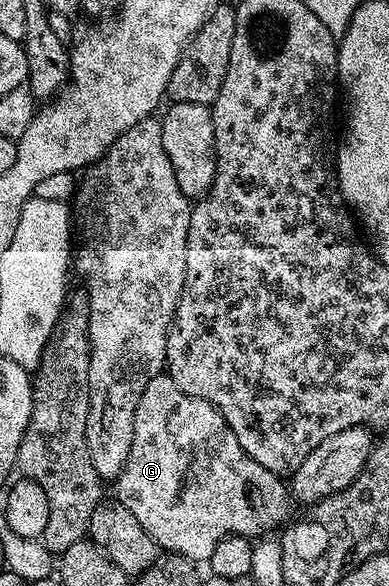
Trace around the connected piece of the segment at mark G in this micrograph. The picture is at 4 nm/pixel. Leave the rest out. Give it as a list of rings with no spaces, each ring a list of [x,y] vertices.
[[[161,375],[153,381],[148,381],[138,399],[138,407],[134,411],[134,439],[130,443],[130,451],[122,471],[114,478],[114,485],[116,485],[115,500],[124,505],[126,511],[130,511],[130,515],[134,515],[134,519],[138,519],[138,523],[142,523],[144,530],[156,540],[161,550],[193,563],[207,562],[215,548],[230,537],[260,539],[271,534],[271,529],[277,528],[276,530],[279,530],[289,520],[288,512],[291,511],[293,505],[290,500],[289,486],[276,474],[266,471],[266,467],[262,467],[262,463],[250,459],[250,455],[246,455],[246,451],[242,451],[242,443],[238,443],[234,431],[230,431],[230,427],[222,419],[220,412],[207,399],[198,399],[194,395],[186,395],[167,375]]]

